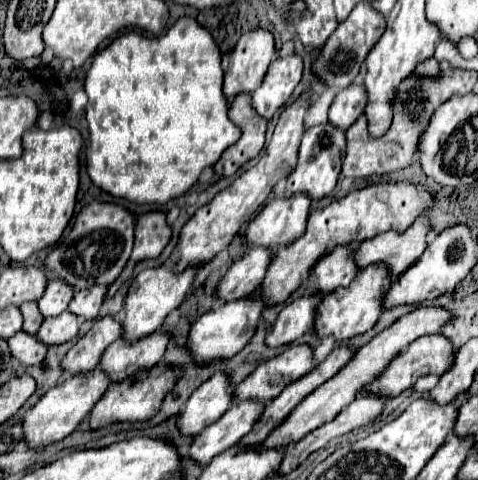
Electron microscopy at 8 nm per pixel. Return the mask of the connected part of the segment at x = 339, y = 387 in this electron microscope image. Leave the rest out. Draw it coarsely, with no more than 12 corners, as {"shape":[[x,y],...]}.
{"shape":[[444,308],[404,314],[288,414],[262,446],[278,450],[334,420],[386,364],[438,334]]}

